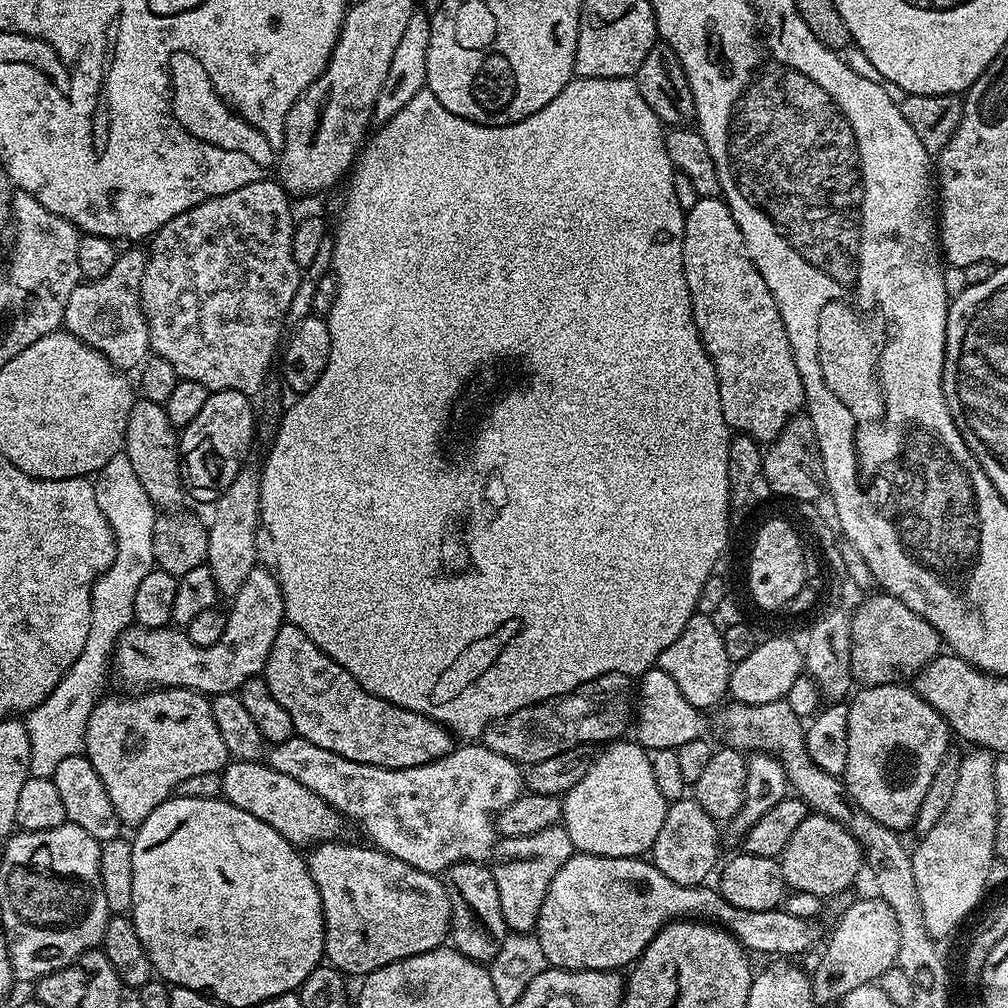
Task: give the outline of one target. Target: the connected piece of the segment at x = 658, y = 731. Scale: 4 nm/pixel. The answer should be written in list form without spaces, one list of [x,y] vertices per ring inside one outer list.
[[[653,666],[638,678],[636,684],[636,707],[634,710],[635,739],[640,746],[653,752],[658,749],[677,749],[686,742],[703,739],[710,728],[705,716],[692,703],[686,701],[682,692],[675,685],[674,678],[659,666]]]

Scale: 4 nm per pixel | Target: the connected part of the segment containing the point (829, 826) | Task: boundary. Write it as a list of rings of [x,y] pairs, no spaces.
[[[809,814],[798,830],[794,830],[794,838],[786,842],[786,850],[778,857],[782,878],[789,889],[805,892],[808,896],[824,896],[831,898],[840,892],[848,892],[855,882],[856,875],[864,864],[864,851],[860,844],[838,822],[819,814]]]

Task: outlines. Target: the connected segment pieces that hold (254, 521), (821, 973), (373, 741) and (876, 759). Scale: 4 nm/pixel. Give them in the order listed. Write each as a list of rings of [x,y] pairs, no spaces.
[[[251,464],[241,468],[234,482],[226,491],[219,493],[212,520],[208,522],[206,563],[214,574],[217,591],[226,598],[235,596],[245,584],[248,574],[256,567],[256,546],[262,524],[260,518],[260,473]]]
[[[873,898],[873,900],[856,900],[849,903],[848,909],[835,921],[836,929],[832,932],[832,937],[823,945],[824,953],[820,956],[820,961],[816,964],[816,969],[811,969],[810,979],[812,982],[812,999],[817,1005],[830,1004],[841,1000],[850,990],[855,990],[857,986],[870,984],[879,981],[886,970],[894,967],[896,955],[898,954],[898,918],[894,918],[894,910],[885,900]]]
[[[285,622],[278,630],[278,638],[274,638],[274,646],[270,646],[262,679],[270,686],[270,694],[274,694],[274,698],[278,698],[280,705],[286,709],[286,714],[290,714],[290,722],[294,722],[296,727],[295,735],[314,742],[314,746],[334,750],[334,754],[342,754],[342,758],[383,768],[409,768],[434,762],[454,747],[453,733],[443,724],[431,716],[394,706],[370,694],[345,668],[338,666],[334,658],[330,658],[318,645],[310,642],[308,635],[293,624]]]
[[[907,683],[873,684],[859,690],[861,692],[857,691],[848,704],[848,749],[842,779],[848,795],[862,806],[862,810],[866,810],[866,814],[870,814],[870,818],[874,818],[874,822],[882,822],[882,826],[897,830],[911,829],[939,764],[949,755],[950,729],[938,710],[934,710],[934,706],[930,706],[930,702],[922,699],[915,687]]]

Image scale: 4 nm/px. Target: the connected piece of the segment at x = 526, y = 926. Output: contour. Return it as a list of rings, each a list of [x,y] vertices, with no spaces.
[[[560,824],[538,830],[538,834],[526,834],[524,838],[505,836],[497,839],[490,867],[494,882],[498,882],[498,903],[502,905],[502,918],[509,933],[531,933],[535,929],[542,902],[546,900],[546,890],[550,890],[554,874],[558,874],[562,862],[566,862],[573,851],[570,834],[566,834]]]

